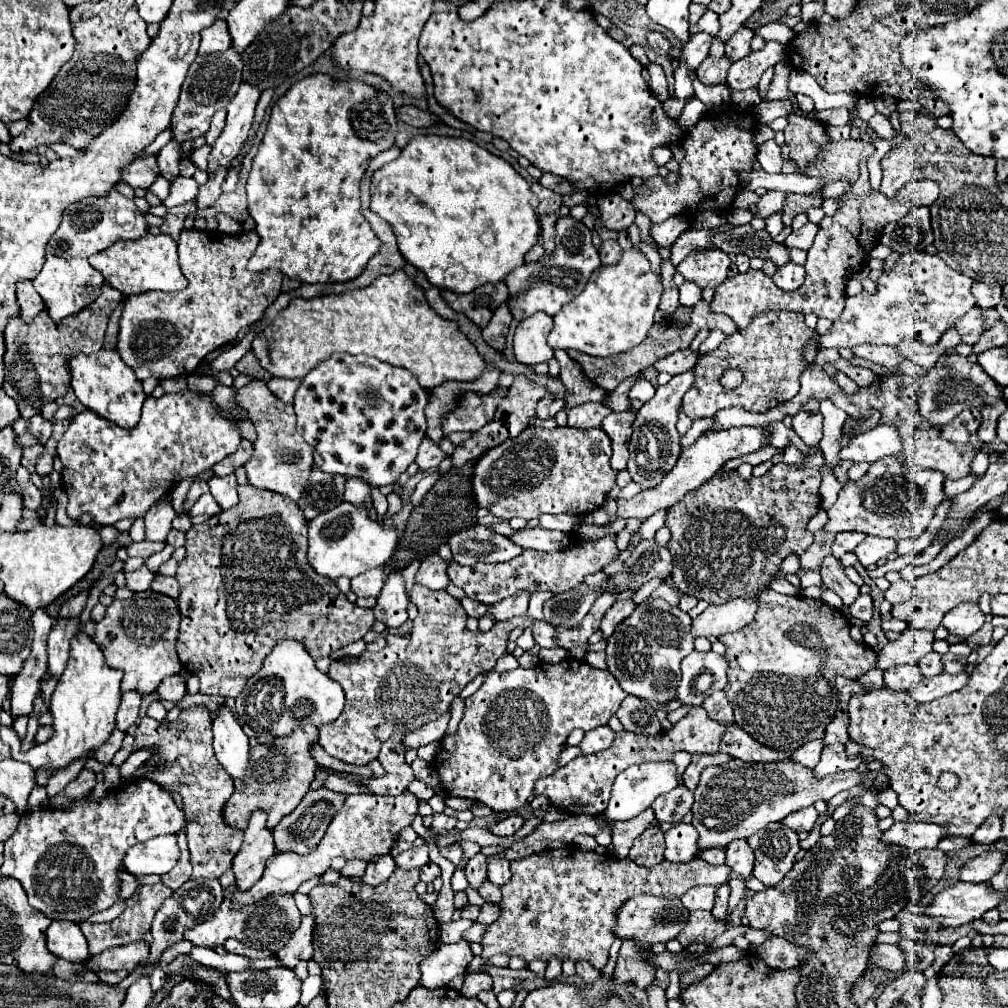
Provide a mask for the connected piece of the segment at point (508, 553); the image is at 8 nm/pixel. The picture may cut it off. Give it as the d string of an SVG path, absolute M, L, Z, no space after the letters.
M476 525L476 527L470 527L466 531L458 531L456 535L452 535L452 539L448 543L452 547L454 561L460 563L460 565L476 565L480 561L484 561L484 563L510 561L512 557L518 557L524 551L522 547L518 547L516 543L512 543L510 537L498 535L496 531L492 531L490 527L484 527L484 525Z

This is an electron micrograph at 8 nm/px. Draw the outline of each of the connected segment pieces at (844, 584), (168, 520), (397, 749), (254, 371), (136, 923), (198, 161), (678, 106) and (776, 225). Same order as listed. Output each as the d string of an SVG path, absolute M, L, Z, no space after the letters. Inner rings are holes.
M828 555L822 561L822 583L832 589L836 595L840 595L840 599L844 601L844 605L852 605L856 601L856 597L860 595L858 585L854 585L846 575L844 575L844 565L834 557Z
M170 503L154 505L146 513L146 541L164 541L166 535L172 529L172 519L176 517L176 511Z
M394 731L394 735L382 743L380 749L380 763L384 767L384 777L360 777L360 775L346 775L350 783L356 783L368 793L376 795L400 795L408 789L414 779L412 767L404 759L404 735L402 731Z
M248 351L238 363L236 363L236 369L240 371L240 373L248 373L248 375L254 375L256 379L264 379L264 381L268 381L270 377L268 377L268 373L266 371L262 371L262 367L258 365L258 359L256 359L256 355L254 355L254 351Z
M158 883L158 885L140 885L136 889L136 893L128 899L126 903L126 909L124 913L110 921L110 923L90 923L90 921L84 921L80 925L84 937L88 939L88 949L92 955L98 955L110 947L118 947L118 945L124 945L132 943L132 941L142 941L144 939L144 933L150 931L150 925L152 925L152 919L158 911L158 907L164 903L164 899L168 899L172 895L172 889L166 887L164 883Z
M206 143L206 145L202 145L200 149L196 149L196 153L190 157L190 161L192 161L196 167L206 169L206 167L208 167L208 155L210 155L210 151L212 151L212 147Z
M670 97L668 101L664 101L664 111L666 111L666 115L668 117L680 117L680 113L682 113L682 107L684 107L684 101L678 101L678 99L674 99L674 97Z
M774 213L774 215L766 217L766 231L770 231L772 237L776 237L782 229L784 229L784 225L782 225L782 213Z

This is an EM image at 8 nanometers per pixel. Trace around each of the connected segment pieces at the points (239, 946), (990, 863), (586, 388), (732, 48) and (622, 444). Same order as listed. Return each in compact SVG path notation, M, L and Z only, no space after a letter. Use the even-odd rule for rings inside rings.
M226 939L224 947L226 947L226 951L230 951L230 953L236 953L236 955L248 955L248 957L252 957L252 959L262 959L262 957L268 957L268 955L270 955L268 951L252 949L252 947L244 945L244 943L238 941L238 939Z
M988 851L982 855L976 855L968 859L960 867L960 881L970 881L970 883L980 883L980 881L990 881L994 873L1000 869L1006 853L1000 851Z
M558 349L554 351L554 357L560 363L560 381L566 389L566 409L572 409L576 405L582 405L586 401L606 401L610 391L598 387L596 383L590 383L576 361L568 357L566 351Z
M746 25L740 27L740 29L730 37L730 41L726 41L726 55L728 55L730 59L734 59L734 61L746 57L746 55L752 51L752 47L750 47L752 39L754 39L754 31L748 29Z
M620 411L620 413L610 413L604 421L602 421L602 429L606 431L606 435L612 439L612 467L616 471L626 469L626 463L630 459L630 451L628 451L628 441L632 435L632 423L636 419L634 411Z

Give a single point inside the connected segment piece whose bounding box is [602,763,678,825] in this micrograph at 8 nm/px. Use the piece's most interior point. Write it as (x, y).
(634, 790)

